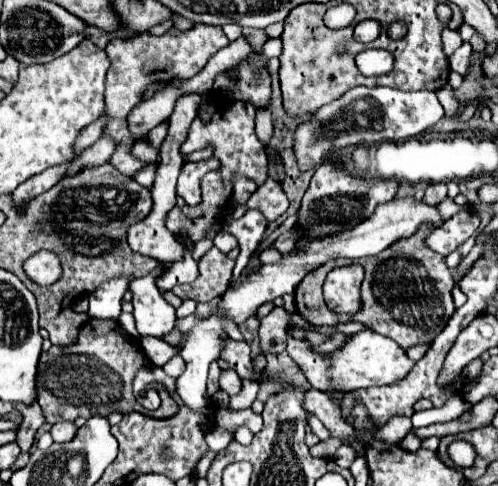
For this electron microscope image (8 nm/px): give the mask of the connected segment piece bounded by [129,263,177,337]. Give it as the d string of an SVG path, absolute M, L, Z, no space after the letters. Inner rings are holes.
M160 263L149 273L149 277L141 277L131 281L129 291L133 295L133 317L137 321L137 331L141 335L153 335L153 337L165 337L175 329L177 315L175 309L161 297L155 279L161 276L172 263Z

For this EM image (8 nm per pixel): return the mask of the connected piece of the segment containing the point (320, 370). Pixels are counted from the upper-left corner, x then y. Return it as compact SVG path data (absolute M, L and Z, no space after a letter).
M303 327L287 329L289 357L301 367L301 371L305 373L311 387L319 389L319 391L345 393L345 391L353 391L353 389L361 389L361 387L389 385L389 383L405 377L405 373L409 373L409 369L415 365L397 343L393 343L389 337L373 333L371 329L353 333L351 337L347 337L347 341L339 349L335 349L331 353L317 351L317 347L321 343L325 343L329 337L331 335L319 333L315 329L303 329Z

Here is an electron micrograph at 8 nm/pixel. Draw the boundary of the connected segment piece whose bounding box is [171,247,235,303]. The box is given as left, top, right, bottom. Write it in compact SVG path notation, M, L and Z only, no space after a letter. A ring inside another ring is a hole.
M211 247L199 259L199 277L193 283L175 285L171 291L179 299L195 299L199 303L211 301L213 297L221 297L227 291L233 267L235 261L231 261L217 247Z

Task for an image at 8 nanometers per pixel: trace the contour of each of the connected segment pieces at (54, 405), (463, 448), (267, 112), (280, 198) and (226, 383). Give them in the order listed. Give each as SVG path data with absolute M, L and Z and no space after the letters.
M89 319L81 325L77 341L67 347L51 347L43 351L37 367L37 401L43 409L47 423L75 421L77 417L103 415L113 411L131 413L139 411L157 419L165 417L165 409L149 411L137 403L131 385L139 369L149 365L137 339L125 333L117 321Z
M463 439L453 441L453 443L447 447L447 453L449 453L451 461L453 461L457 467L461 467L461 469L471 467L473 461L475 461L475 449L473 449L473 445L467 443L467 441L463 441Z
M259 107L259 109L257 109L255 125L257 125L257 137L259 137L259 141L267 147L267 143L269 143L269 139L271 139L271 133L273 133L271 109L269 109L269 107Z
M267 179L267 181L249 197L247 207L261 211L267 221L275 221L275 219L279 219L279 217L287 211L289 201L287 201L287 195L285 195L285 191L281 189L281 185L275 183L273 179Z
M223 369L221 377L219 377L219 387L223 391L227 391L229 395L235 395L241 389L241 377L237 377L237 373L233 369Z

